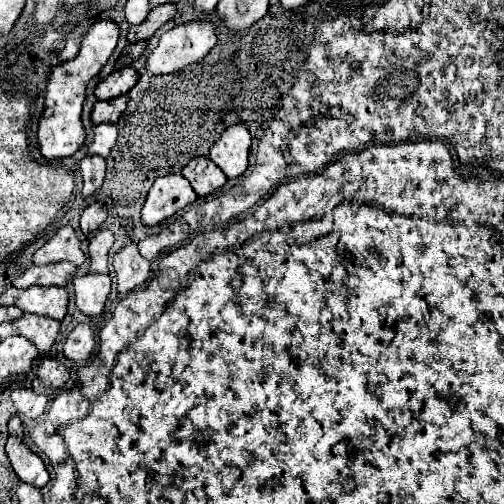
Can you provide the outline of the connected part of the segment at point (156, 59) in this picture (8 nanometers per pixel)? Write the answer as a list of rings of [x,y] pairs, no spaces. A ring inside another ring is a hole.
[[[189,22],[165,32],[147,58],[147,72],[153,76],[171,74],[199,62],[217,44],[211,22]]]

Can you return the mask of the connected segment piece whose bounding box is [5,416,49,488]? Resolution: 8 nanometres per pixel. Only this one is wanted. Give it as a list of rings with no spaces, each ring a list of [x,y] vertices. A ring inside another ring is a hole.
[[[13,416],[9,420],[9,438],[7,438],[5,450],[15,474],[23,482],[29,482],[37,488],[43,488],[49,482],[49,472],[43,460],[37,454],[33,454],[23,442],[23,424],[19,416]]]

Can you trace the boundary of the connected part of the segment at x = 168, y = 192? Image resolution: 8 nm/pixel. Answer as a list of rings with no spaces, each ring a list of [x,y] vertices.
[[[181,174],[157,178],[143,204],[141,222],[145,226],[155,226],[195,200],[197,200],[195,190],[191,188],[189,180],[185,180]]]

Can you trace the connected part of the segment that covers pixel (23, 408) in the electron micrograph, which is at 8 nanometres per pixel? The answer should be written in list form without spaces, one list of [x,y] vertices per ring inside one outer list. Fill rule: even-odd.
[[[15,388],[11,392],[11,400],[19,414],[27,418],[37,418],[45,412],[49,398],[43,394],[35,394],[31,388]]]

